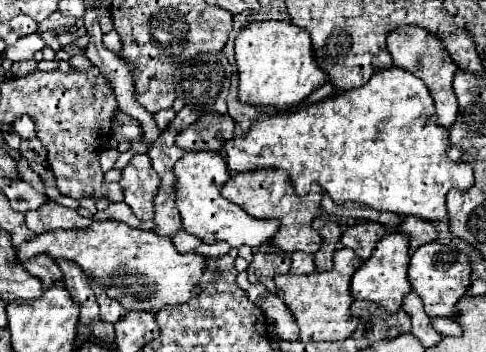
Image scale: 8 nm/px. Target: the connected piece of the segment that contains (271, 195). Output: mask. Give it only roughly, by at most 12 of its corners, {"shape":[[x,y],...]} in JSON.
{"shape":[[278,169],[234,173],[220,195],[258,219],[276,219],[272,245],[316,253],[310,227],[322,189],[294,193]]}

